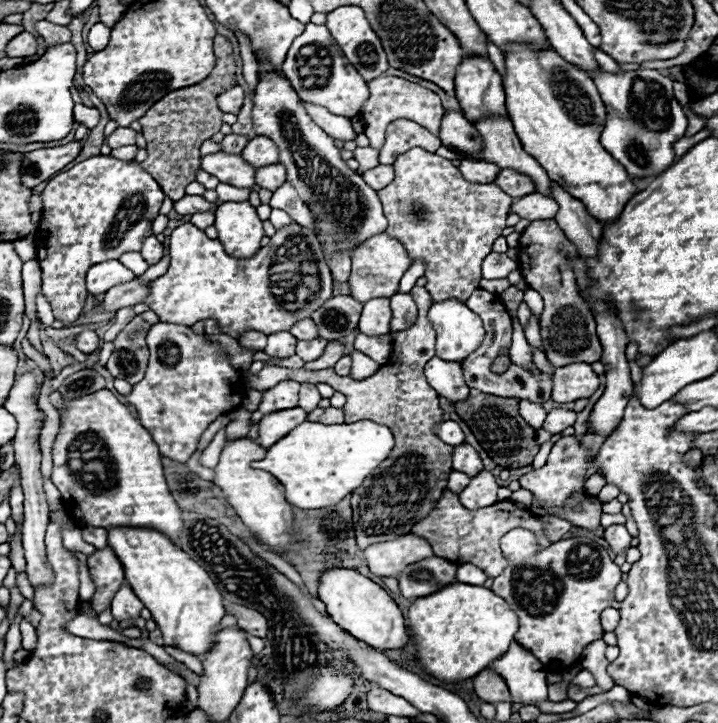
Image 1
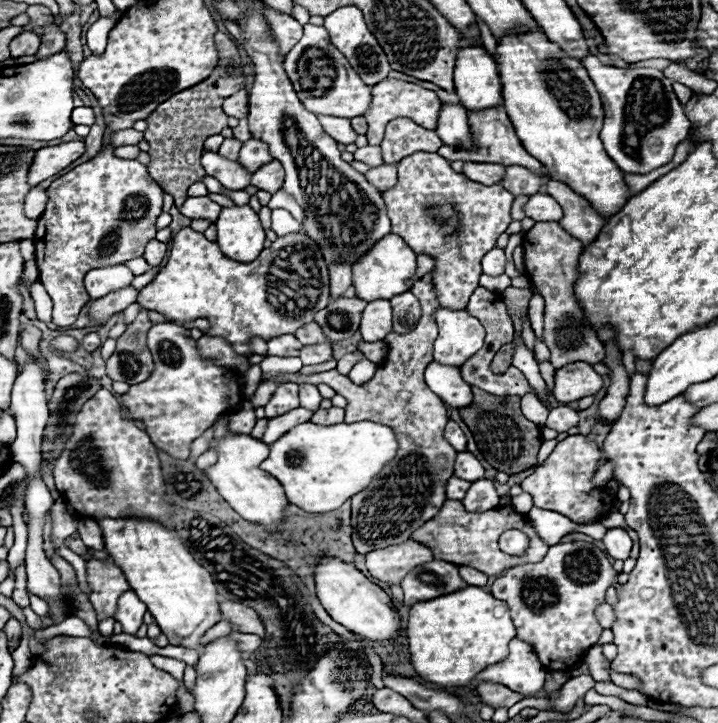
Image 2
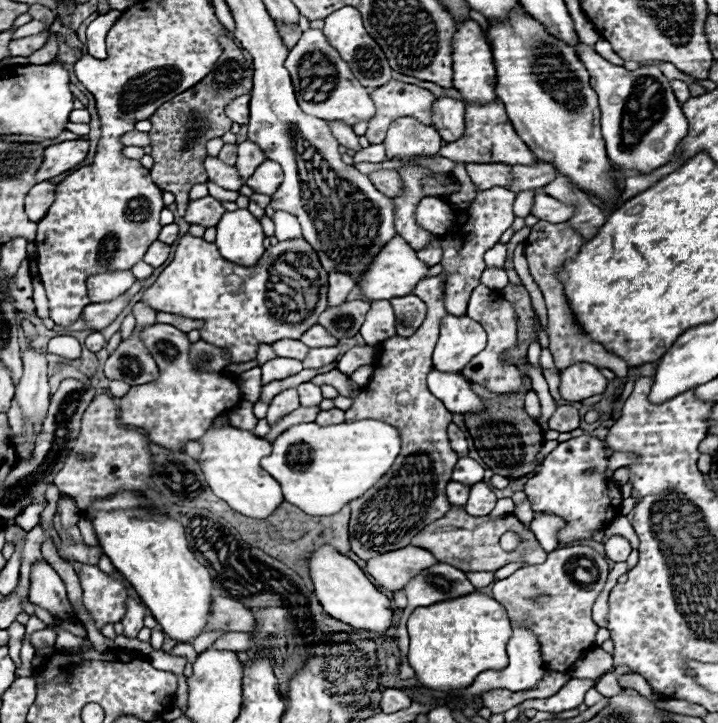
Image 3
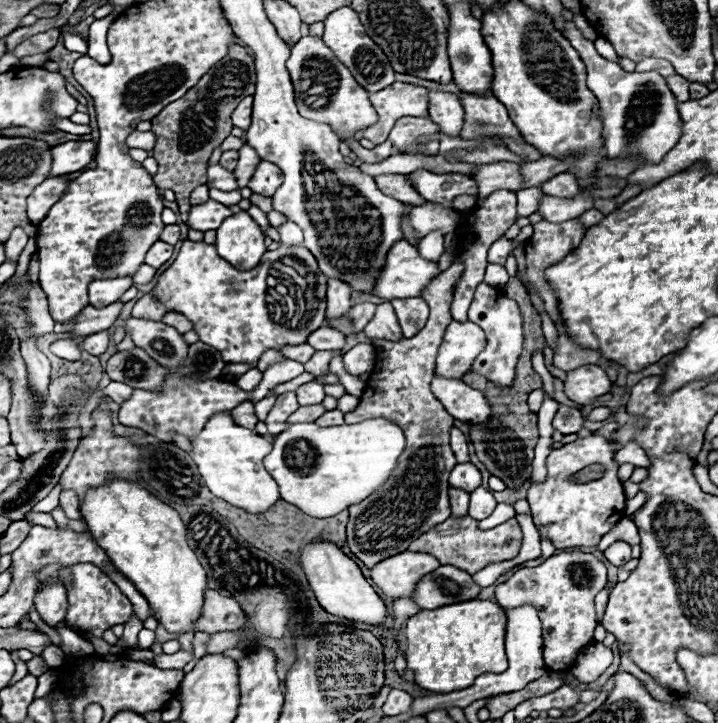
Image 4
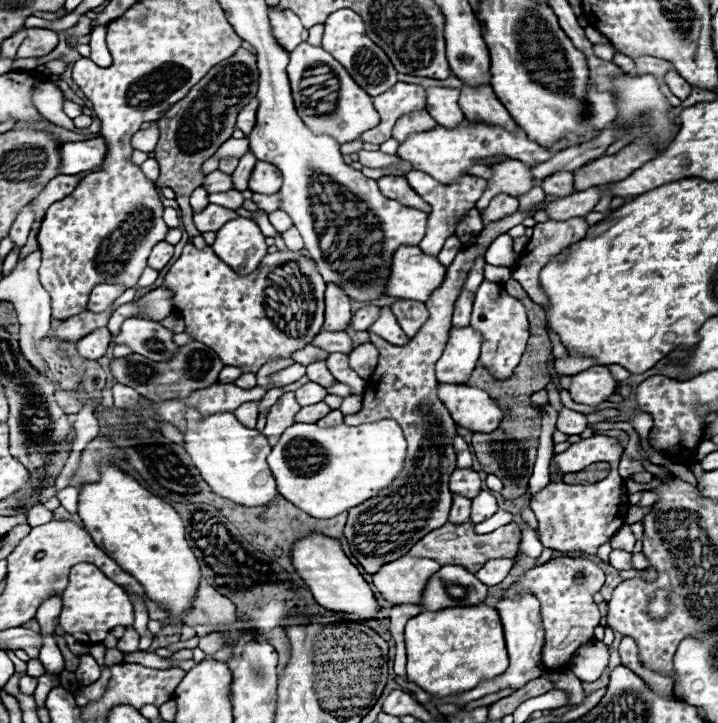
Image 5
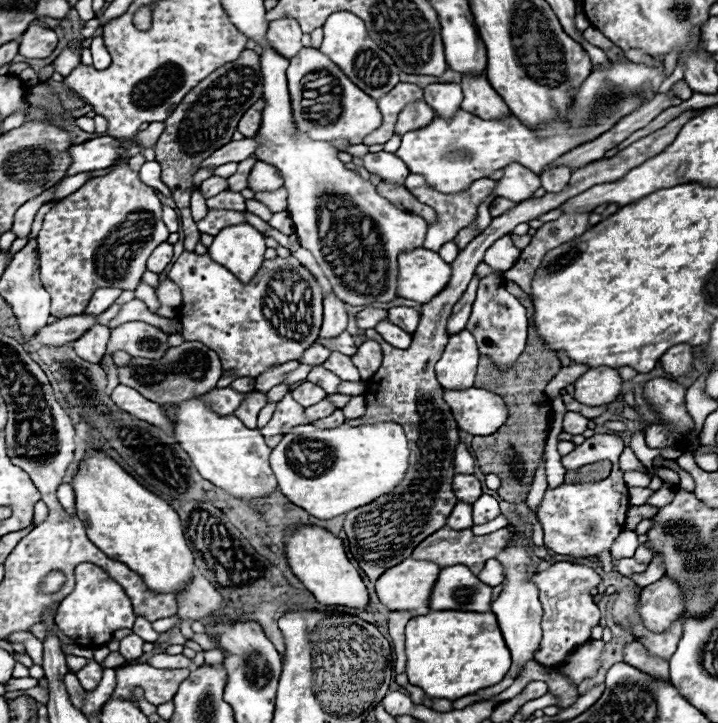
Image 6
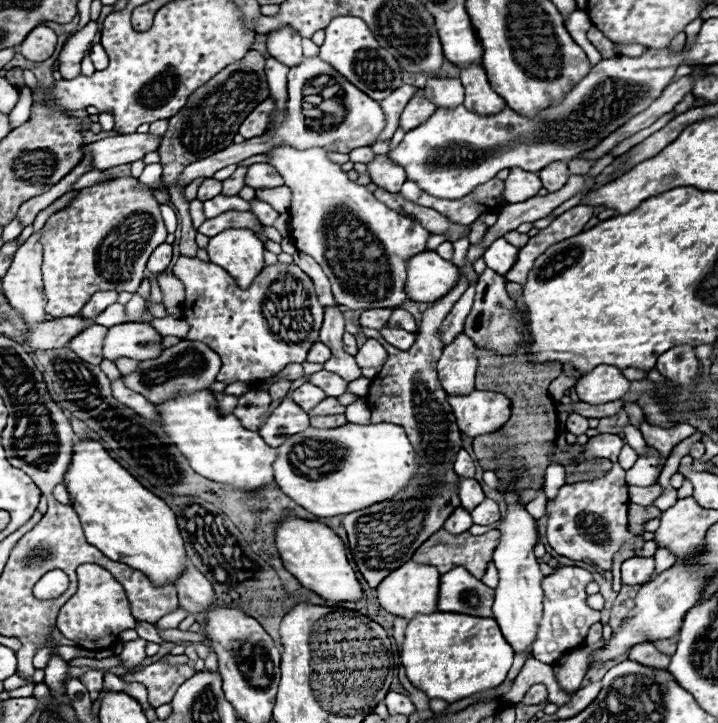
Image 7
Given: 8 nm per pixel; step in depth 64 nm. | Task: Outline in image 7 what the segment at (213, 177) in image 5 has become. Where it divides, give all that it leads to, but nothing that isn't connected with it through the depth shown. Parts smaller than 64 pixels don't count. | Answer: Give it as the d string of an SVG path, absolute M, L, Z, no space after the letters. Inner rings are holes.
M206 178L206 180L200 184L200 188L198 188L198 198L200 198L202 202L206 202L206 200L218 196L218 192L222 192L222 182L220 182L220 180L214 180L214 178Z

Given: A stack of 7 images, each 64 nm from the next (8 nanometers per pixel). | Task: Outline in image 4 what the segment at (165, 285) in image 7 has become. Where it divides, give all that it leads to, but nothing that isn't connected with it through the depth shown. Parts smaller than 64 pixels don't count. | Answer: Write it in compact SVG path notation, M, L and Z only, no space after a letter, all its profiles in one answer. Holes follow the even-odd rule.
M146 294L142 296L132 310L134 318L148 318L148 320L162 320L162 316L166 314L166 308L162 308L162 304L154 302L154 296Z

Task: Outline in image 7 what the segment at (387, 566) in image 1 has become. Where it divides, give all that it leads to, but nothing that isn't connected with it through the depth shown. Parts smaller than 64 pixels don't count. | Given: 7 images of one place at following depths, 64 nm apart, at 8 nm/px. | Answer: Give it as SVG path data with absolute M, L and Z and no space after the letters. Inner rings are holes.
M410 560L410 562L402 564L402 568L396 568L394 572L390 572L390 576L386 576L378 584L378 588L376 588L378 600L384 610L388 610L394 616L402 616L402 618L414 618L420 612L436 612L438 580L440 580L438 568Z

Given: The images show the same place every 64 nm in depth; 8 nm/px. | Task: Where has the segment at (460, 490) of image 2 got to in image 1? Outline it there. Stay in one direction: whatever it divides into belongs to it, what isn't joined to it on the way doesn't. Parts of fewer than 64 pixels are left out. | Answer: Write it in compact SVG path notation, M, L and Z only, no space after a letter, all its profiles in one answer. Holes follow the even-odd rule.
M452 470L450 478L448 478L448 488L452 488L452 492L462 492L462 488L466 488L466 484L470 482L470 476L466 476L464 472Z

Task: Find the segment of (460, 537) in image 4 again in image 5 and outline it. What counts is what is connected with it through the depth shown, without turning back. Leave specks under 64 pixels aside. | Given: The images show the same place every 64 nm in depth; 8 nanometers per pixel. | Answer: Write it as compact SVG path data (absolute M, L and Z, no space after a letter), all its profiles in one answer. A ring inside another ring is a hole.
M446 522L442 528L436 528L434 532L428 532L422 540L418 540L410 548L410 556L426 556L432 560L438 560L440 566L454 564L454 566L464 566L468 572L476 574L488 560L494 558L514 558L518 554L518 544L520 544L520 526L516 522L510 522L494 532L488 534L476 534L474 532L474 522L464 522L464 524L452 524Z

